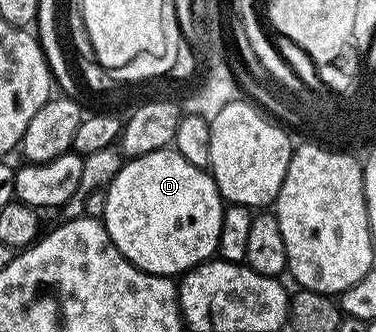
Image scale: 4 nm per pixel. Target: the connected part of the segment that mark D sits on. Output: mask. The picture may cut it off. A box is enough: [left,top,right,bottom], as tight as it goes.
[101,150,224,276]

